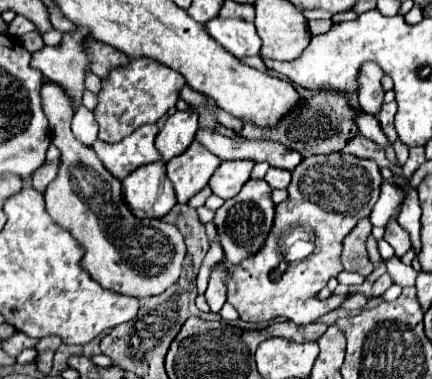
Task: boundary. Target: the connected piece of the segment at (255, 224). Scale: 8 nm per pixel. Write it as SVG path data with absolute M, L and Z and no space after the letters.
M248 180L248 184L234 198L226 200L216 210L214 224L218 230L220 246L224 250L224 258L230 264L240 264L244 258L254 256L266 242L266 236L274 226L274 212L276 212L276 204L272 202L270 194L272 190L270 184L266 184L266 180Z

